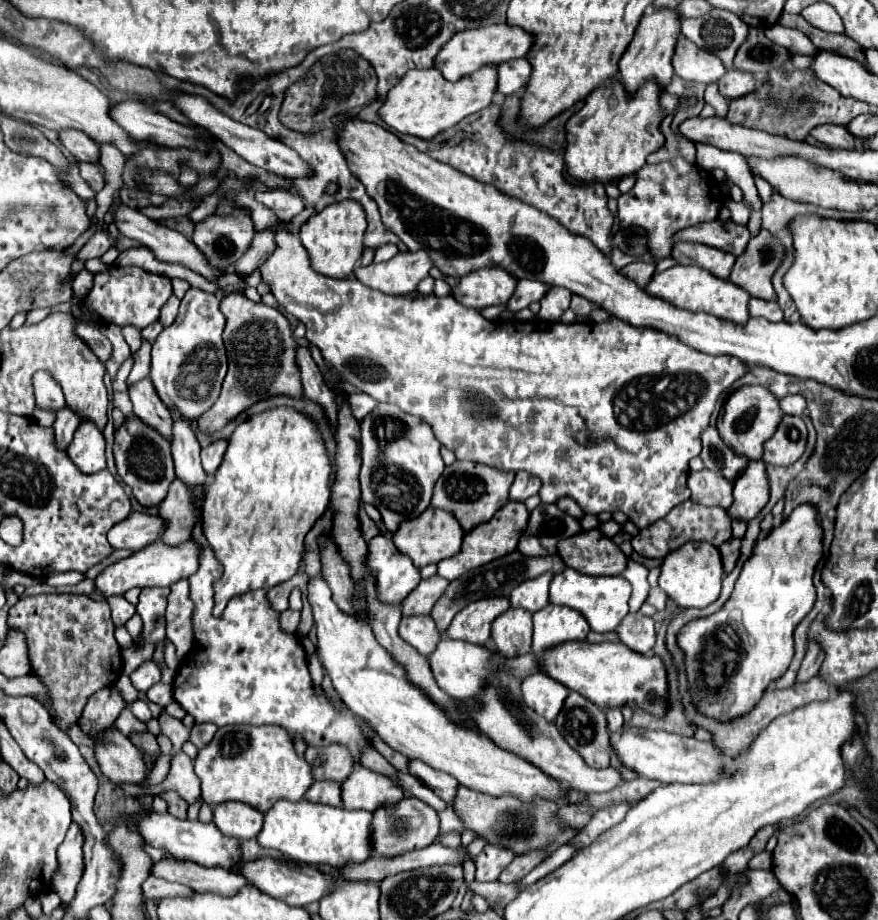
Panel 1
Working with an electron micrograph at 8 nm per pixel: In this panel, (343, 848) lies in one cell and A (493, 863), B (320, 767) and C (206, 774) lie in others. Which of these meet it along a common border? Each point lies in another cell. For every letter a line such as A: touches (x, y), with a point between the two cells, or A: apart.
A: apart
B: apart
C: touches (281, 799)

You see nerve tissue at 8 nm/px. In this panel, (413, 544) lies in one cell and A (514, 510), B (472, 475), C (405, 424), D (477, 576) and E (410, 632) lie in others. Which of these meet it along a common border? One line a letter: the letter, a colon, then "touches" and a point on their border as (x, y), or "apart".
A: touches (456, 554)
B: touches (452, 513)
C: touches (410, 519)
D: apart
E: apart

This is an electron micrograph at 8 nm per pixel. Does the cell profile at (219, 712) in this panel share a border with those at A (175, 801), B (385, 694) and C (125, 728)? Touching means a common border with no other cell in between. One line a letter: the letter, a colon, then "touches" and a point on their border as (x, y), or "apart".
A: apart
B: touches (355, 714)
C: apart

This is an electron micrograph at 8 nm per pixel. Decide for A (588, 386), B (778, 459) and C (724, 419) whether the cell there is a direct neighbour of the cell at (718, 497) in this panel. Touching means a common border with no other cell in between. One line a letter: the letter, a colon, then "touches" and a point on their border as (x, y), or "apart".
A: touches (687, 485)
B: apart
C: apart

